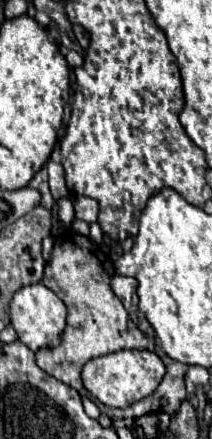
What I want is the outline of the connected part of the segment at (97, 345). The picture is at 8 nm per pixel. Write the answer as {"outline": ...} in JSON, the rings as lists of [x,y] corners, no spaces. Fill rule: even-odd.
{"outline":[[[65,231],[63,235],[57,237],[55,245],[53,245],[53,253],[51,253],[51,261],[45,267],[45,275],[43,275],[43,285],[47,285],[67,307],[67,327],[61,333],[61,343],[55,347],[45,347],[35,351],[35,361],[37,365],[53,375],[55,379],[71,385],[73,389],[77,389],[81,395],[89,397],[89,391],[83,387],[81,383],[81,367],[97,357],[97,355],[107,355],[119,349],[151,349],[155,351],[167,367],[167,377],[165,377],[165,391],[155,391],[155,403],[137,403],[131,405],[131,409],[109,409],[105,405],[99,403],[99,409],[103,415],[107,417],[141,417],[145,413],[175,413],[181,405],[181,401],[187,397],[185,391],[185,373],[187,367],[179,361],[169,359],[163,351],[159,351],[157,343],[153,337],[147,337],[127,315],[125,307],[121,305],[121,301],[117,299],[117,295],[111,291],[111,275],[113,275],[113,261],[111,257],[99,247],[95,245],[89,237],[79,235],[75,231]],[[171,377],[175,377],[175,385],[171,387]],[[171,389],[173,389],[173,403],[171,403]],[[147,405],[147,409],[143,407]]]}

